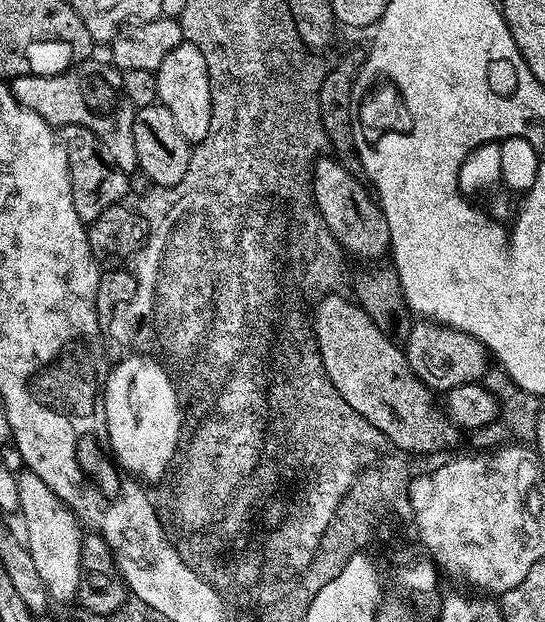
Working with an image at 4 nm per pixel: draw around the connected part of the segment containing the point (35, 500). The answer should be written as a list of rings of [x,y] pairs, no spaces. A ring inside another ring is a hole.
[[[25,469],[17,472],[18,480],[18,511],[22,519],[26,522],[26,535],[24,542],[28,550],[32,553],[32,561],[36,564],[36,573],[40,573],[40,581],[44,581],[46,592],[55,604],[66,603],[69,599],[77,600],[80,595],[80,588],[84,583],[84,547],[82,551],[82,531],[83,524],[79,523],[78,516],[59,499],[36,473]]]

